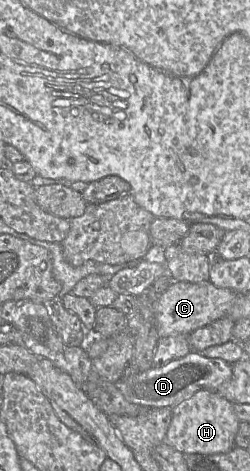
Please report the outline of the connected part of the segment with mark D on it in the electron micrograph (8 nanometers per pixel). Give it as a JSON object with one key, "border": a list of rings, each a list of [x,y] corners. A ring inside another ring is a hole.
{"border":[[[190,351],[182,358],[163,366],[152,366],[115,384],[125,399],[143,407],[174,407],[199,390],[215,391],[232,377],[232,366],[220,358],[208,358],[198,351]]]}

